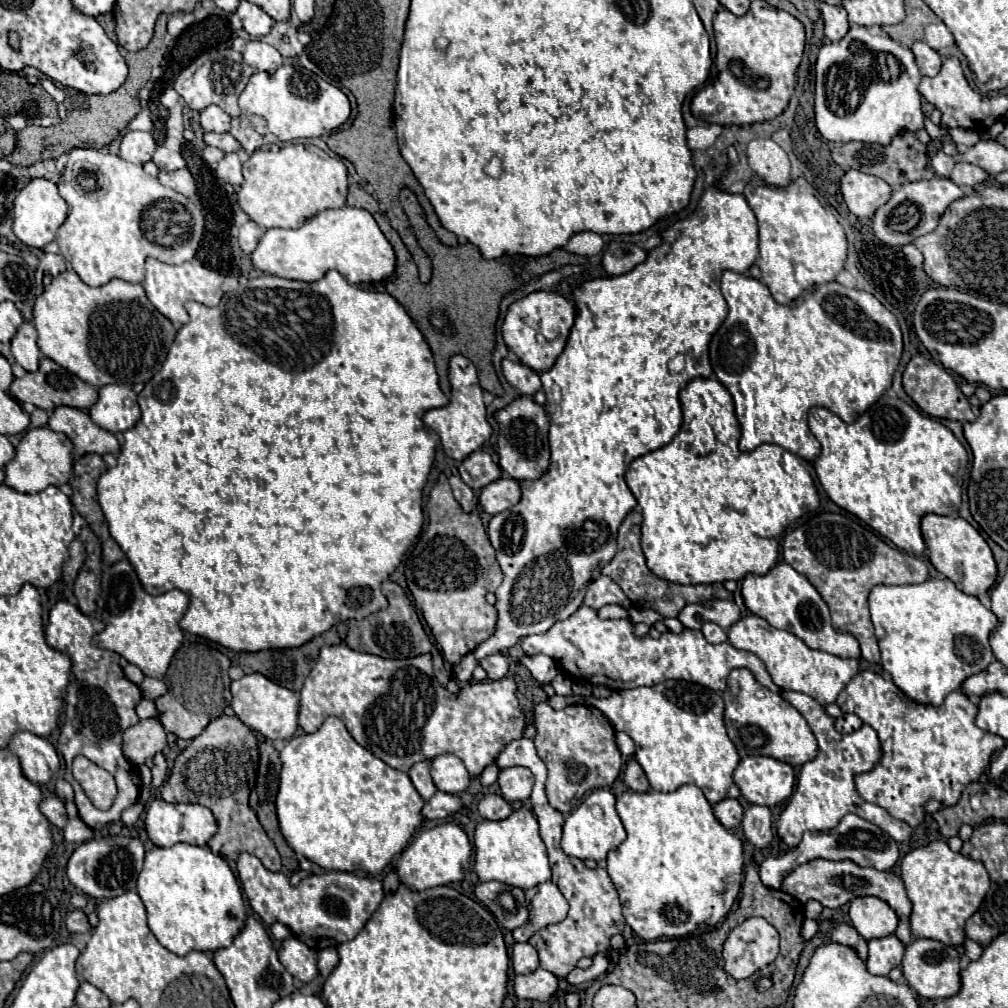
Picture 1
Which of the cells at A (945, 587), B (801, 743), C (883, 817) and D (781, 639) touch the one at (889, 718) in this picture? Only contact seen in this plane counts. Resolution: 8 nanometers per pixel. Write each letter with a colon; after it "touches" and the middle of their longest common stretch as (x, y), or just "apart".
A: touches (912, 698)
B: apart
C: touches (869, 770)
D: touches (845, 686)

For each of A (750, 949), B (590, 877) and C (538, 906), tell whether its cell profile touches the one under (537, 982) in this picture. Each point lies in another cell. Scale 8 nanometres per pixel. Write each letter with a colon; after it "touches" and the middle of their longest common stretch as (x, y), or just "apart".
A: apart
B: touches (549, 970)
C: apart

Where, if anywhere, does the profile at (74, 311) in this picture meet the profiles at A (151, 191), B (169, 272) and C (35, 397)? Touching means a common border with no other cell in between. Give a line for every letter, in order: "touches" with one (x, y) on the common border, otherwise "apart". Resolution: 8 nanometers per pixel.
A: touches (102, 284)
B: touches (157, 308)
C: touches (69, 371)

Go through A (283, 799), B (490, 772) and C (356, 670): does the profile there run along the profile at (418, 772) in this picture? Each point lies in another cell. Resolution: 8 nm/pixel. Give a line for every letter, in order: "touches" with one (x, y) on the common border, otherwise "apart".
A: touches (415, 787)
B: apart
C: touches (418, 762)

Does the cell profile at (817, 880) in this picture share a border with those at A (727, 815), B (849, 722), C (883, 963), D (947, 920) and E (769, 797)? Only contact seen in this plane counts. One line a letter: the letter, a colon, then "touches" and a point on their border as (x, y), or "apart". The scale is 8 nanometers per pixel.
A: apart
B: apart
C: touches (899, 940)
D: touches (911, 907)
E: apart

